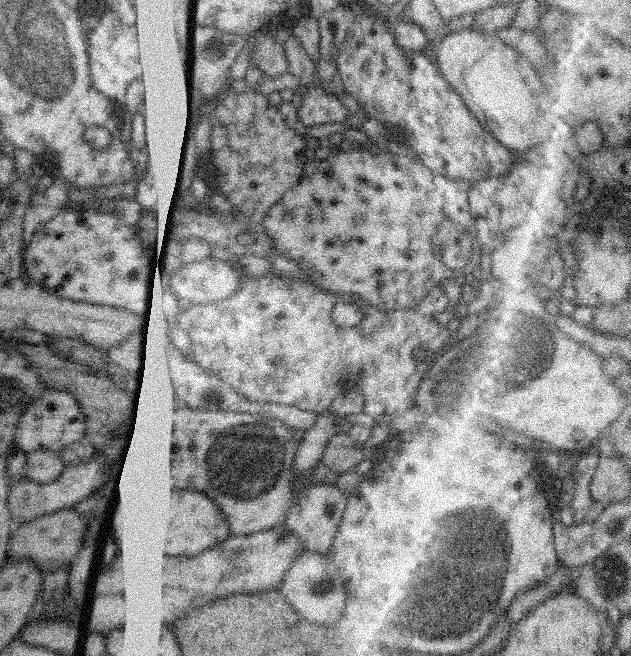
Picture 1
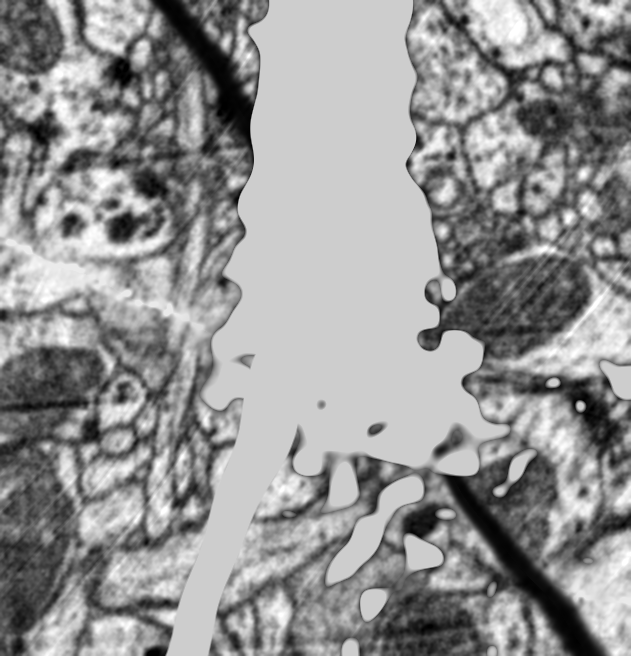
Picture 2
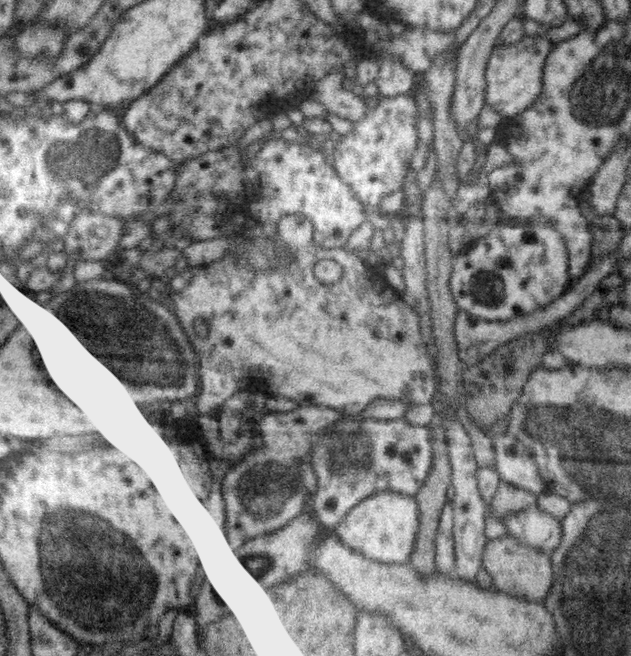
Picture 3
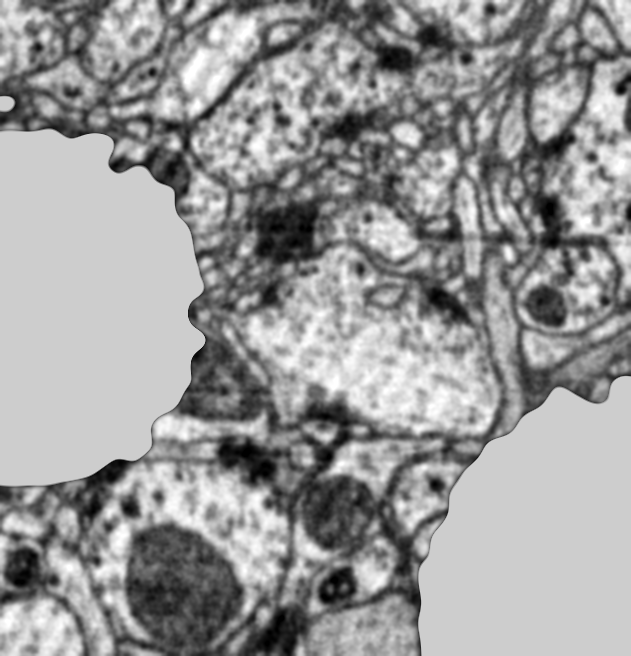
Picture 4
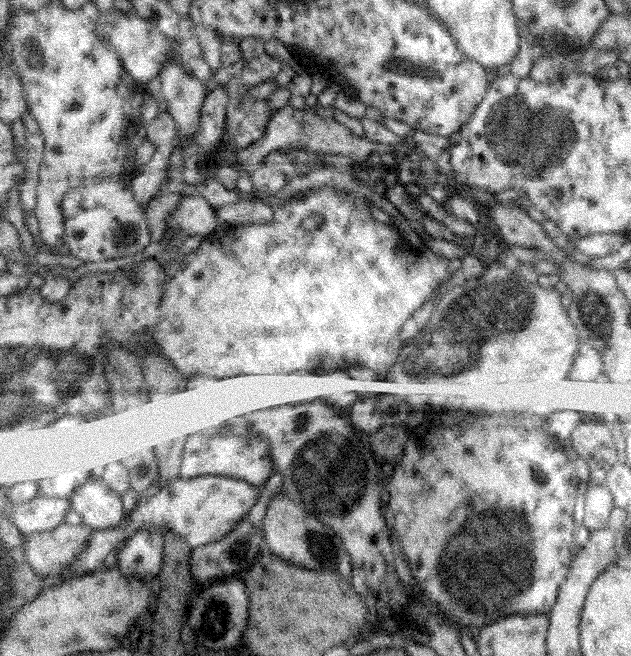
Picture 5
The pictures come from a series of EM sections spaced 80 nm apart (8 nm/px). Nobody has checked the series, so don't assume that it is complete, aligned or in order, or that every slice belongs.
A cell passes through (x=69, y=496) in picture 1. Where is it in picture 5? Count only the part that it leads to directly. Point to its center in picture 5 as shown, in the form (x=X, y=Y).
(x=41, y=514)

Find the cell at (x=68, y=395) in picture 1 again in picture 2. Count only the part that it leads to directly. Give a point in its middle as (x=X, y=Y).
(x=119, y=403)

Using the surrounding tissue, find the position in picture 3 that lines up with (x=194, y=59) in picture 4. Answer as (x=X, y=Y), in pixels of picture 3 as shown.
(x=135, y=39)

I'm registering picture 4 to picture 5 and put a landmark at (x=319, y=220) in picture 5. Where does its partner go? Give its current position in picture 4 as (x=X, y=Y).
(x=351, y=292)

